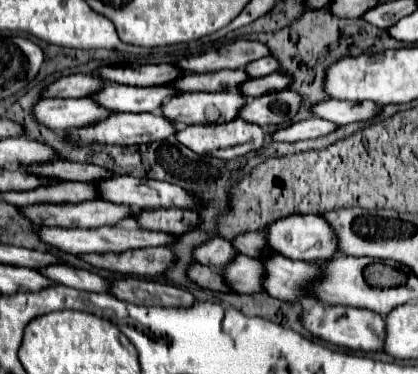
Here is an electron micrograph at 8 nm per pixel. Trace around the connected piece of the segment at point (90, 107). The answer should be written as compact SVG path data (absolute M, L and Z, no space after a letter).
M90 98L38 100L32 108L32 114L36 122L40 122L42 126L54 132L64 132L76 126L86 126L108 116L106 110L94 104Z

